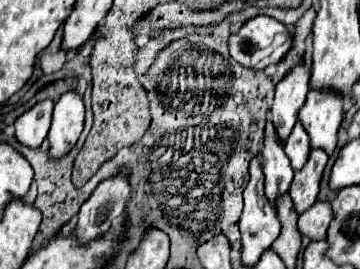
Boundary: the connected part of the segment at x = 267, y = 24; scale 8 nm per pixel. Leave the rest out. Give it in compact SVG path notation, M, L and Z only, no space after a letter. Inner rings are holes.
M270 16L248 20L238 34L230 36L230 56L252 70L278 64L292 48L294 30Z

